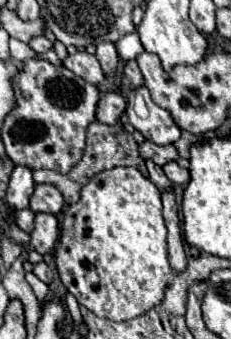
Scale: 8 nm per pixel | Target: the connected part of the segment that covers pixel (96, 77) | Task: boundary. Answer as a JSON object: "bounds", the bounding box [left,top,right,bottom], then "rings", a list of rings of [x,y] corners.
{"bounds":[65,52,105,84],"rings":[[[87,52],[69,54],[65,60],[65,68],[69,68],[73,74],[81,76],[83,80],[89,80],[91,84],[101,84],[105,80],[105,74],[103,74],[97,58]]]}

